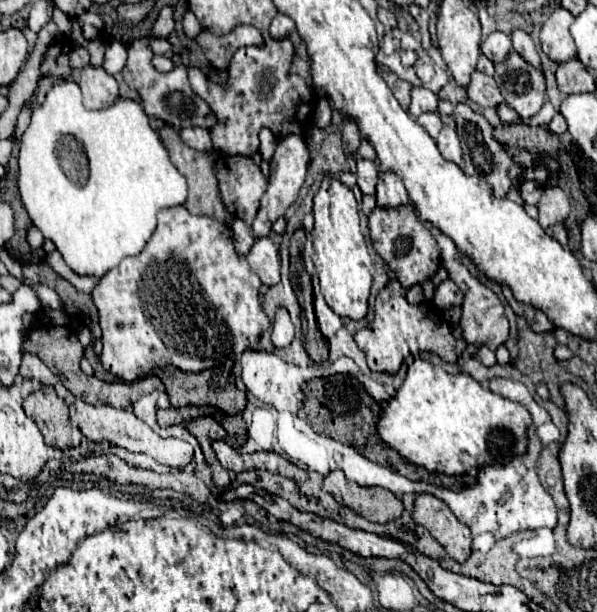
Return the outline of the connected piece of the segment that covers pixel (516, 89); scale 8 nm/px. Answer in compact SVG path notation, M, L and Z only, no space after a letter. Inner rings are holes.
M516 52L496 66L494 80L500 86L504 102L512 106L522 120L532 118L546 100L544 76Z

